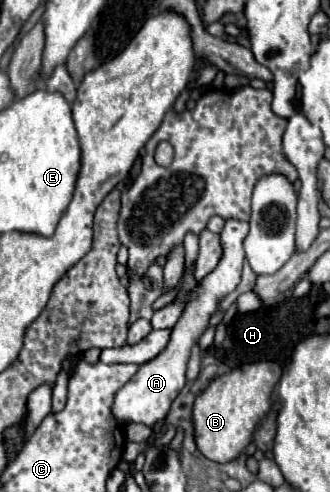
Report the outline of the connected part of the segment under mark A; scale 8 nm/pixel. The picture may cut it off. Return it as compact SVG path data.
M229 219L225 223L225 227L221 231L221 243L223 243L223 257L221 257L221 261L217 263L217 267L199 285L199 295L191 303L187 303L181 319L173 327L169 345L155 359L143 363L139 367L139 371L133 375L133 379L129 383L125 383L117 391L117 395L113 399L113 407L111 407L111 415L117 421L123 421L123 423L131 423L133 421L133 423L141 423L141 425L153 427L157 421L161 421L167 415L173 399L177 397L177 393L185 385L185 369L187 369L191 347L197 343L201 333L207 329L209 317L217 311L219 299L223 295L231 293L239 285L239 281L241 281L241 267L243 267L243 259L245 259L245 251L243 251L245 237L247 237L247 223L245 221Z

